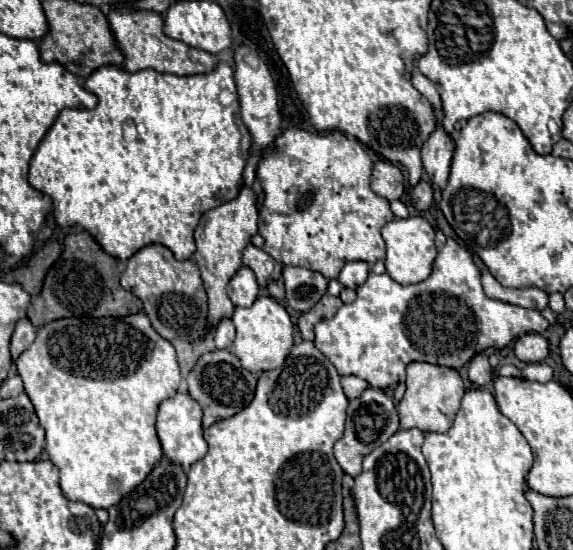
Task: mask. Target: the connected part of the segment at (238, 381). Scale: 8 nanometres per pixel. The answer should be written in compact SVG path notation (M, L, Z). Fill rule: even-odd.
M230 351L204 353L188 375L188 393L204 409L204 421L202 421L204 427L210 427L212 423L216 423L220 419L228 419L228 417L236 415L238 411L242 411L246 405L250 405L250 401L254 399L256 381L258 381L256 375L246 371L240 365L240 361L236 359L236 355L232 355Z

